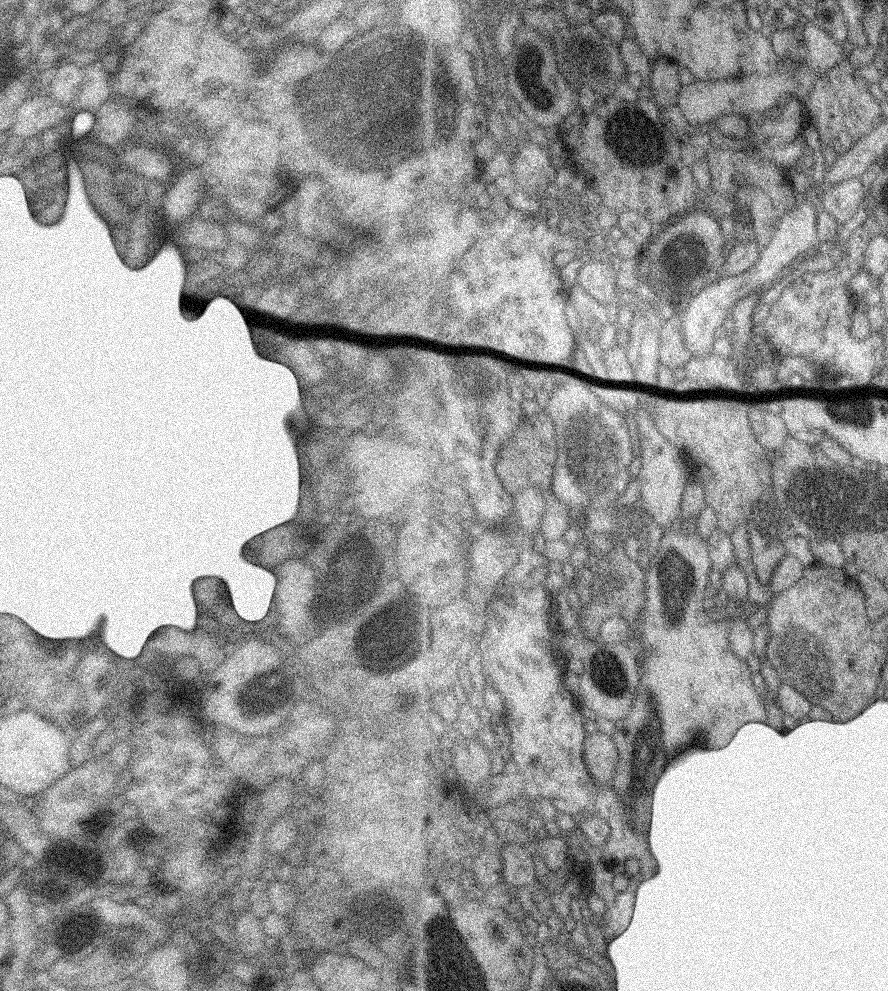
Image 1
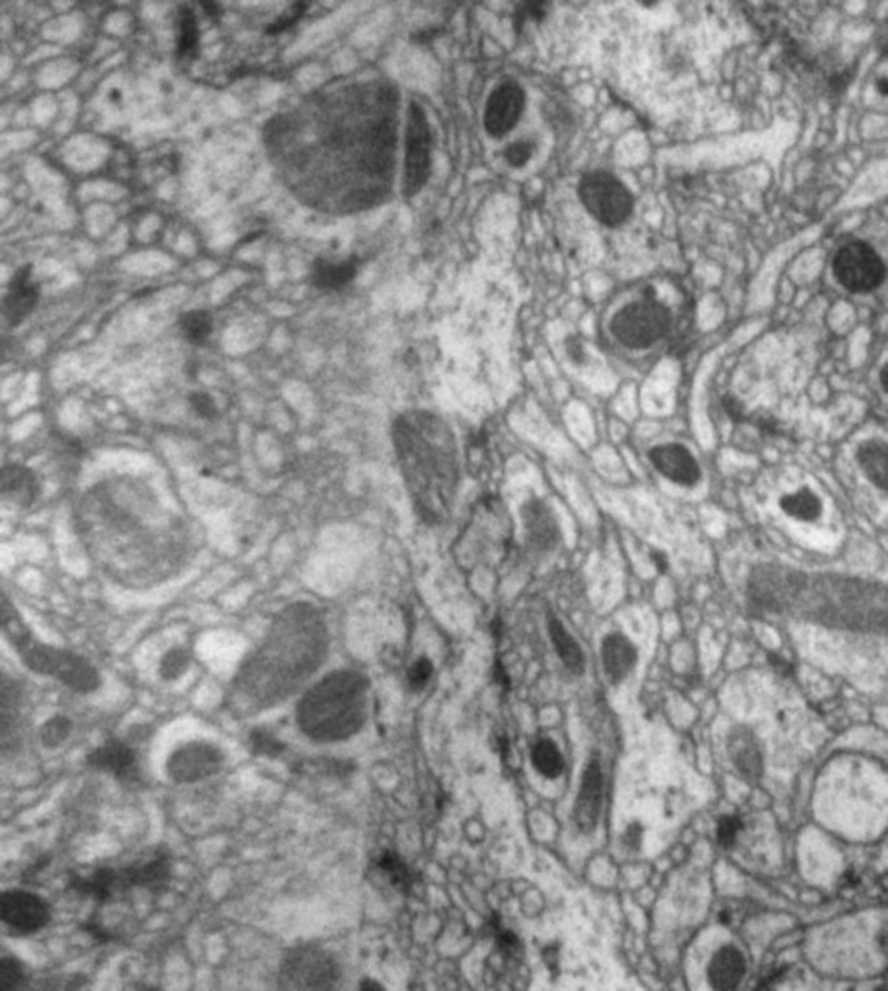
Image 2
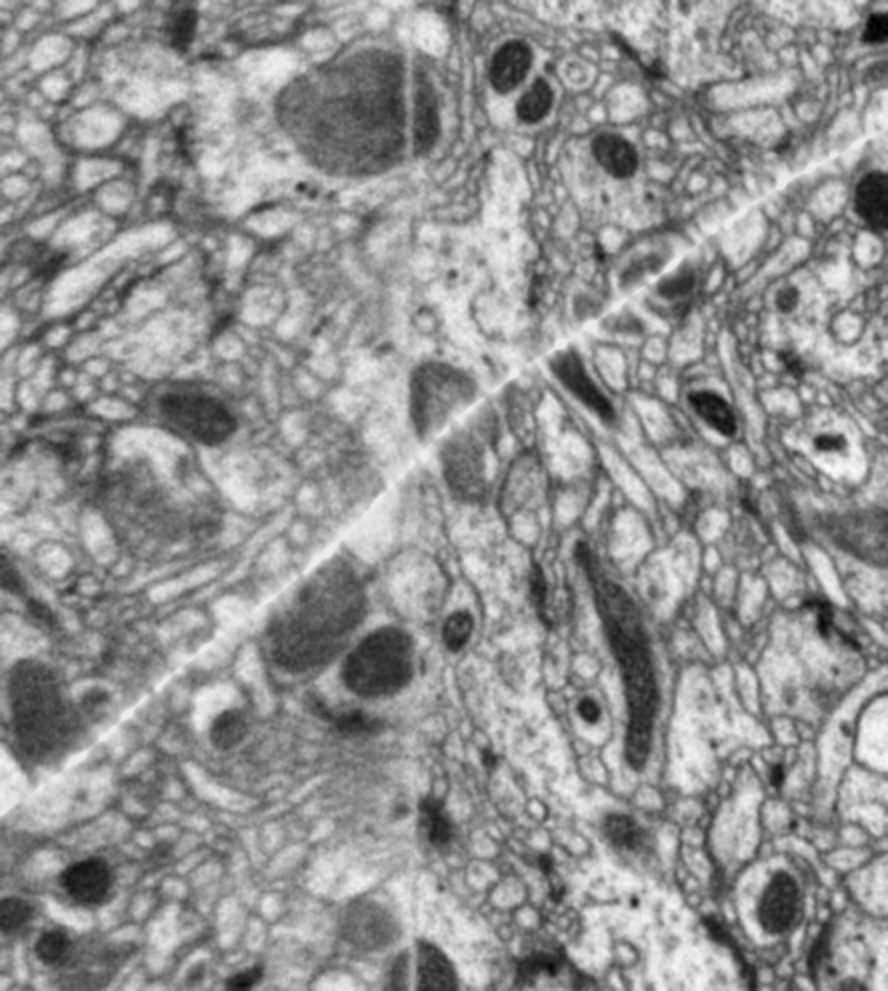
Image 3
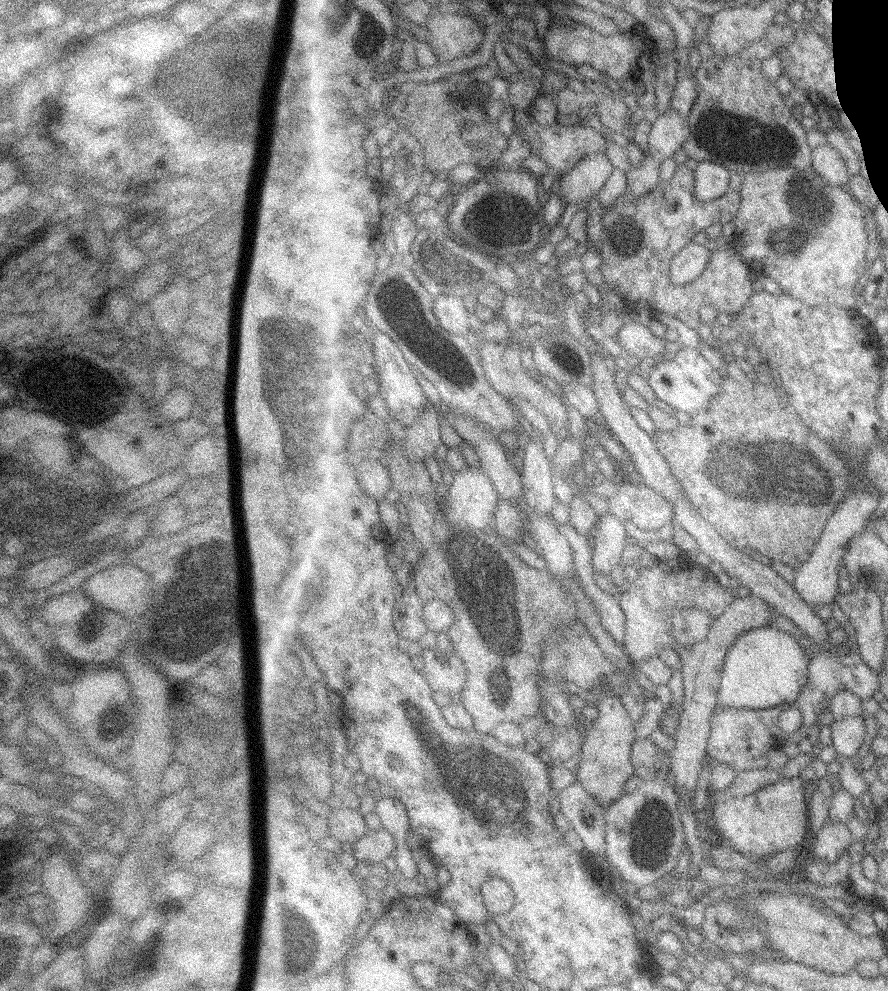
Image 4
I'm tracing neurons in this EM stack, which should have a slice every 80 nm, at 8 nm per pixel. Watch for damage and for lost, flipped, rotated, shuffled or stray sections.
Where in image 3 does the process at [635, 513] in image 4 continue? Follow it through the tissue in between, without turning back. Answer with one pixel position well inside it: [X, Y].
[785, 580]

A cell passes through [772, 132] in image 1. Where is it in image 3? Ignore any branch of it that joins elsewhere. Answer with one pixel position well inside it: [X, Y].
[764, 127]

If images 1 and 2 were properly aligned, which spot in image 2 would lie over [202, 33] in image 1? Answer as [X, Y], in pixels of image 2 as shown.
[177, 71]

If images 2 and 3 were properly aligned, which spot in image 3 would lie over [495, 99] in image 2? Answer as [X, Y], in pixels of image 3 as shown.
[503, 58]

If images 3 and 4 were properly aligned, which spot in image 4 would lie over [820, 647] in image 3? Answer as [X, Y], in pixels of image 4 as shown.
[687, 582]

